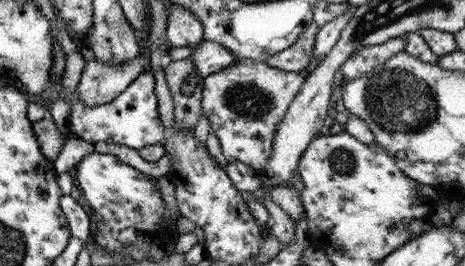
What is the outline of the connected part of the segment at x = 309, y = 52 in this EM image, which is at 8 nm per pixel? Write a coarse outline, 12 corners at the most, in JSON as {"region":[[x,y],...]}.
{"region":[[317,24],[291,46],[266,57],[273,68],[299,73],[313,60]]}

